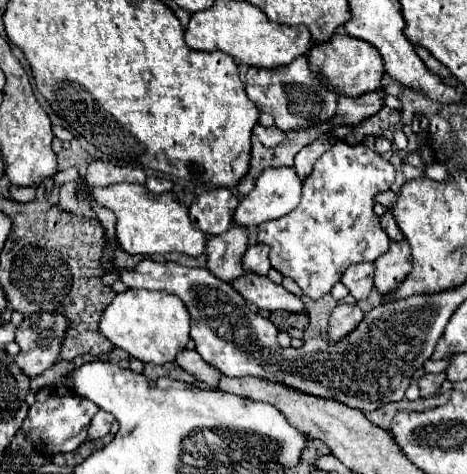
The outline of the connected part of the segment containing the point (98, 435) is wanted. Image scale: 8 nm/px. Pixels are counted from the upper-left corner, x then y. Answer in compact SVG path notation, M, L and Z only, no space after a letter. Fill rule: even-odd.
M98 411L90 423L90 429L88 429L88 437L90 439L102 439L110 433L110 427L114 423L114 417L106 411Z

